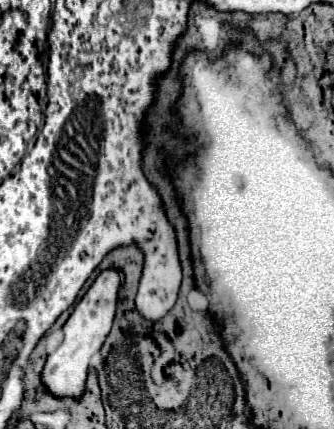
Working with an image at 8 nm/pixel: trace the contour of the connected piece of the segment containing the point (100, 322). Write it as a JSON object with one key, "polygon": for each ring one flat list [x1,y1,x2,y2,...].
{"polygon":[[105,270,97,276,89,292,83,296,83,300,75,306,73,314,63,326,65,340,61,346,47,356,43,372,41,372,41,384,43,388,55,396,55,398,81,398,85,394,85,382,89,374,89,360,95,352,101,350,111,324,115,316,115,304,118,301,118,292,121,288,121,274,117,270]]}

